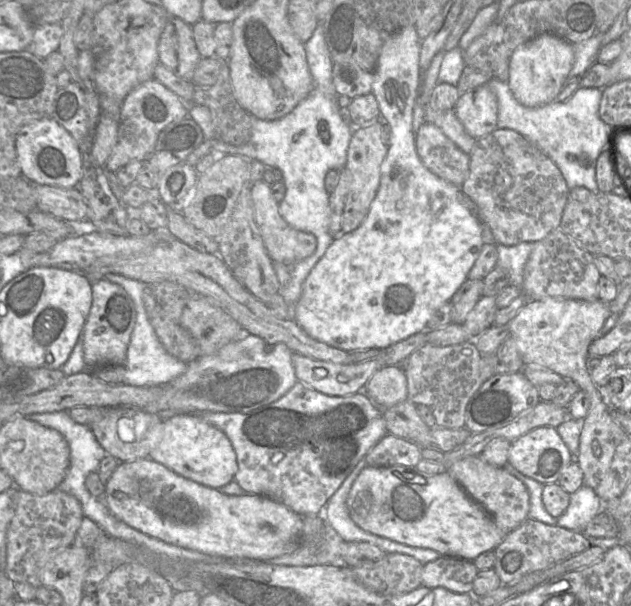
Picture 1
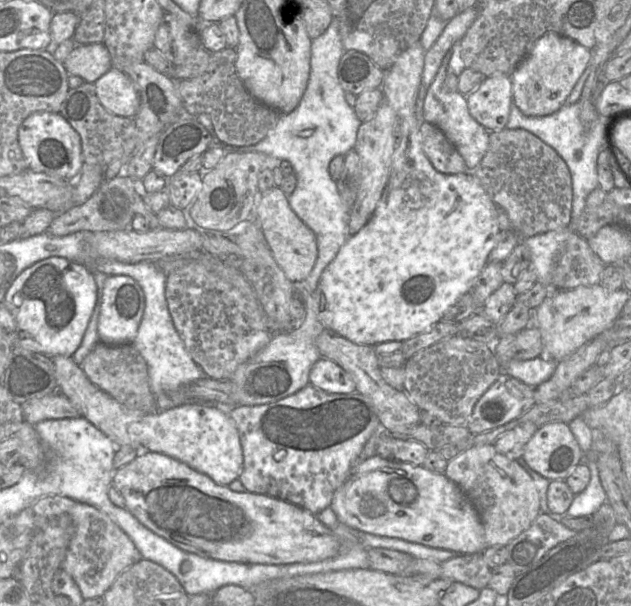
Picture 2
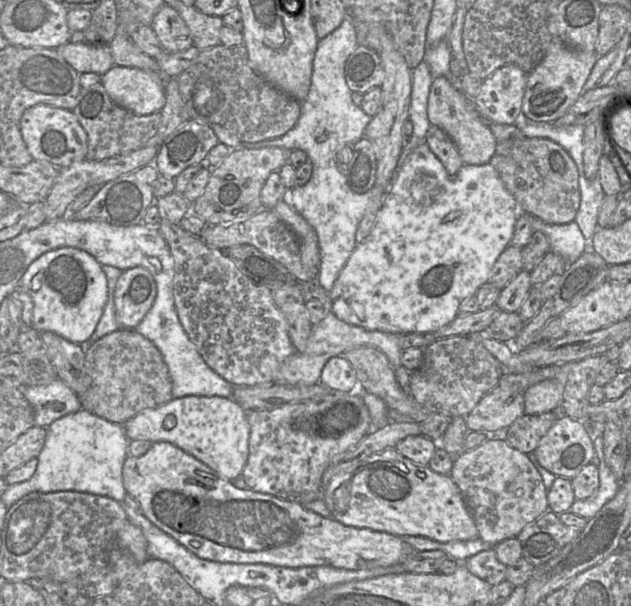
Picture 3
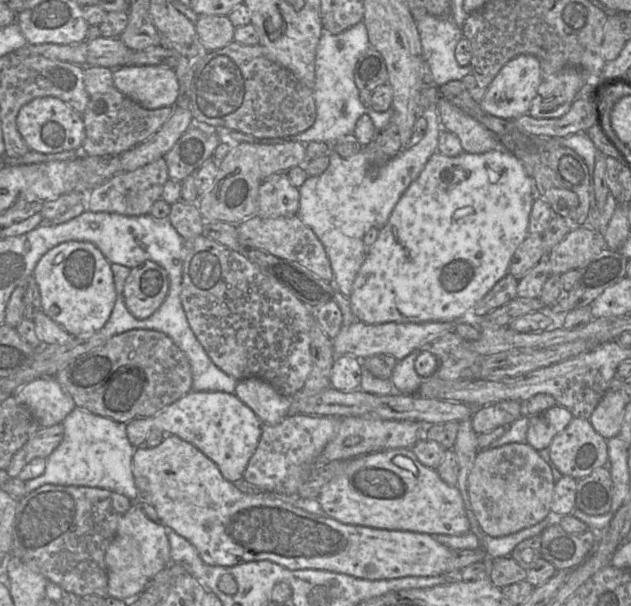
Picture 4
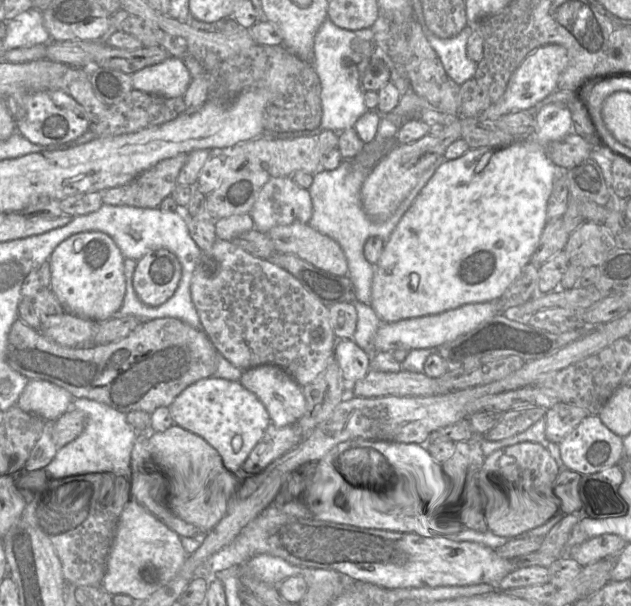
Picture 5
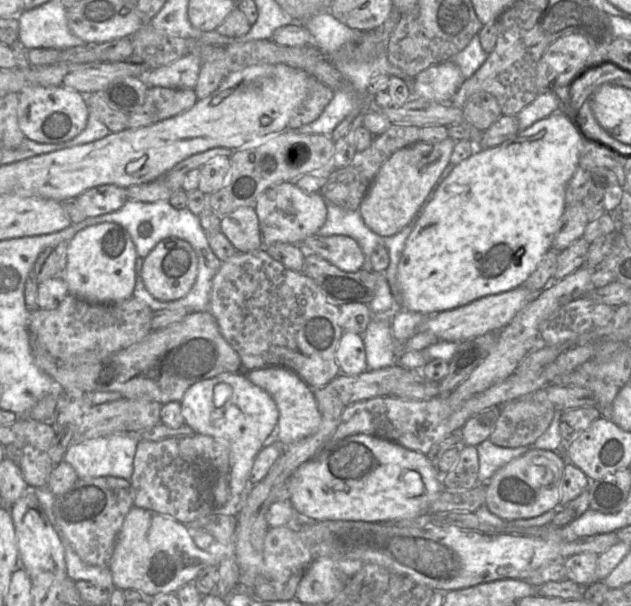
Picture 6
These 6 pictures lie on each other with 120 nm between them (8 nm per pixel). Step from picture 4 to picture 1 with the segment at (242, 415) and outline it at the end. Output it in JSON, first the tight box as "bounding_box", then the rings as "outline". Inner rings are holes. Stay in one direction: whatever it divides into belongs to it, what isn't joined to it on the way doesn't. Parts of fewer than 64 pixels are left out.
{"bounding_box":[150,413,238,489],"outline":[[[192,413],[173,416],[164,420],[164,434],[160,443],[150,452],[150,458],[176,474],[201,485],[219,489],[232,480],[238,470],[235,450],[228,437],[218,428]]]}

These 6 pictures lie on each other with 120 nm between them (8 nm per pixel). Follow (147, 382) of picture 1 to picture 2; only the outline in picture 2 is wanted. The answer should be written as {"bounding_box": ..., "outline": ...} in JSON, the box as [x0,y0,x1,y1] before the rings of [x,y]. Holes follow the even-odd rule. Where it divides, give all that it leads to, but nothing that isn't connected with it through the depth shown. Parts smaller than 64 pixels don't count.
{"bounding_box":[94,260,205,410],"outline":[[[105,260],[102,263],[97,263],[94,271],[101,271],[108,276],[130,276],[142,288],[145,297],[145,308],[137,335],[132,343],[147,363],[150,387],[157,400],[157,410],[165,410],[191,402],[190,399],[186,399],[182,389],[188,384],[203,378],[205,374],[188,353],[182,338],[174,327],[165,296],[167,274],[155,261],[123,263]]]}

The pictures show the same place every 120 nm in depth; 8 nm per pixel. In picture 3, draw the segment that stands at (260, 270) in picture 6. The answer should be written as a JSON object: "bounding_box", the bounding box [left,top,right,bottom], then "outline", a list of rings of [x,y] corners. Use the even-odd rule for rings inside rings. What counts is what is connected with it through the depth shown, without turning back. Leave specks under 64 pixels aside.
{"bounding_box":[159,219,293,387],"outline":[[[161,219],[159,231],[174,259],[173,295],[179,321],[206,364],[233,387],[276,384],[275,373],[293,352],[284,315],[276,306],[271,289],[245,276],[223,250],[208,246],[199,235]]]}

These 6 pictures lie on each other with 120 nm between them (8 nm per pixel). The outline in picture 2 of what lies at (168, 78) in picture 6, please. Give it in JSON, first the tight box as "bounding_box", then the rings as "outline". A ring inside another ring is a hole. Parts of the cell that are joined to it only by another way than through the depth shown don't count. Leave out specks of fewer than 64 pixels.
{"bounding_box":[94,68,139,117],"outline":[[[111,68],[94,82],[99,101],[109,112],[123,117],[134,117],[138,111],[139,94],[126,73]]]}

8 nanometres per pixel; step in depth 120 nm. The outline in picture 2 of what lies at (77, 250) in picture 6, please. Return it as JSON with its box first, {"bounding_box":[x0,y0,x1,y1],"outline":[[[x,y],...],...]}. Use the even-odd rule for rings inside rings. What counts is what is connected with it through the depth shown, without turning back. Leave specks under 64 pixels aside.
{"bounding_box":[2,257,97,357],"outline":[[[51,257],[22,271],[8,288],[2,304],[9,310],[17,326],[17,344],[25,349],[55,356],[71,357],[78,349],[97,302],[94,271],[85,264],[63,257]]]}

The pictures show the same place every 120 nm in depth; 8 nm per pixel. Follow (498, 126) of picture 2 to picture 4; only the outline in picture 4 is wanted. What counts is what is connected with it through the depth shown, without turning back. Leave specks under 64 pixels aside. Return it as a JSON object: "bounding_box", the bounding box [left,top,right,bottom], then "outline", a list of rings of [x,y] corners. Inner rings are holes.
{"bounding_box":[479,54,542,120],"outline":[[[529,54],[516,56],[500,69],[488,85],[484,97],[479,102],[480,107],[493,116],[514,120],[528,113],[542,79],[540,63],[535,56]]]}

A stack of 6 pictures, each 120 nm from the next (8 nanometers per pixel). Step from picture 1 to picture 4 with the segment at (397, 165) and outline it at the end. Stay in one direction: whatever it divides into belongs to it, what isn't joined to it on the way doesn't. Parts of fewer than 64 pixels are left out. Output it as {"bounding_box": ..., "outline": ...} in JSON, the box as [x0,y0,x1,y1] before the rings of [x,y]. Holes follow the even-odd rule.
{"bounding_box":[349,149,534,324],"outline":[[[495,149],[484,153],[472,154],[462,152],[455,157],[435,152],[426,163],[424,169],[403,193],[388,222],[380,229],[377,240],[358,270],[349,296],[350,306],[358,321],[368,324],[382,324],[386,322],[421,323],[428,321],[457,322],[465,321],[468,310],[480,300],[493,285],[508,274],[510,259],[518,245],[528,235],[528,218],[534,202],[532,195],[532,181],[525,172],[522,163],[510,152]]]}

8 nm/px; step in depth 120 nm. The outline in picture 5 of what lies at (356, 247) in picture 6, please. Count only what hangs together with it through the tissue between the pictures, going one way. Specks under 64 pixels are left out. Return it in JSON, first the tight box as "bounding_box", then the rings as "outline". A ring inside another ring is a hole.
{"bounding_box":[267,223,348,275],"outline":[[[308,223],[278,225],[271,228],[267,235],[277,252],[294,254],[335,275],[348,275],[346,256],[339,243]]]}

